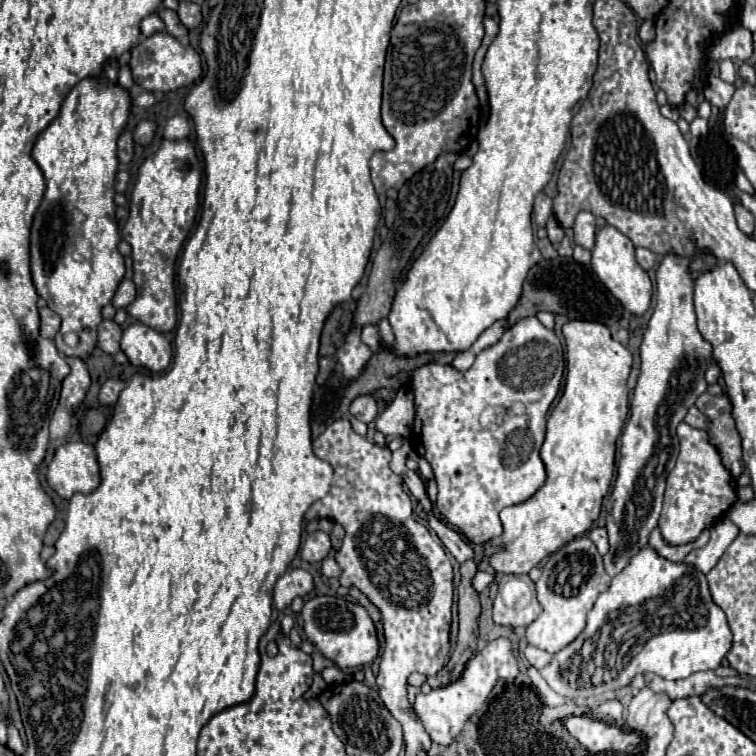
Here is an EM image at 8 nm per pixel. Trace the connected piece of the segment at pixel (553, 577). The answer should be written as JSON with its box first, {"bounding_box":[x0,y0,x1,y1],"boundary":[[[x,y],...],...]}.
{"bounding_box":[526,535,610,653],"boundary":[[[584,535],[584,537],[576,537],[574,541],[566,543],[560,551],[552,553],[548,557],[548,561],[542,565],[542,577],[538,579],[536,583],[536,593],[538,593],[538,601],[542,605],[542,615],[532,621],[526,629],[526,639],[530,645],[538,647],[538,649],[544,649],[548,653],[558,653],[562,651],[566,645],[570,645],[586,627],[586,613],[594,607],[596,599],[600,593],[604,593],[608,589],[608,583],[610,583],[610,577],[608,573],[604,571],[604,565],[602,565],[602,555],[596,551],[596,545]]]}

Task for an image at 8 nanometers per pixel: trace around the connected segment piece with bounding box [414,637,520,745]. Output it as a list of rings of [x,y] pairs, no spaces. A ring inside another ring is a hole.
[[[498,637],[490,641],[484,649],[476,651],[474,657],[466,663],[462,675],[438,689],[432,689],[428,695],[418,695],[414,701],[414,711],[420,717],[424,729],[428,731],[430,739],[438,745],[450,745],[464,729],[466,721],[484,705],[486,697],[490,695],[492,687],[504,679],[504,681],[514,681],[520,675],[520,665],[512,647],[512,641],[506,637]]]

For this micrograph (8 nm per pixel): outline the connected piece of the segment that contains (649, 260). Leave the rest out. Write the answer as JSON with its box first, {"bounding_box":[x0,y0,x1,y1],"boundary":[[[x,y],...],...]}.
{"bounding_box":[636,247,656,271],"boundary":[[[638,247],[638,249],[636,249],[636,261],[638,261],[638,265],[640,265],[642,269],[648,271],[648,269],[654,265],[656,257],[654,257],[652,251],[648,251],[648,249],[644,249],[644,247]]]}

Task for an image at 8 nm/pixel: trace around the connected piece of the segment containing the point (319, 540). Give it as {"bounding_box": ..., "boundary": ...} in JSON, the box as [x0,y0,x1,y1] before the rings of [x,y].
{"bounding_box":[300,531,330,563],"boundary":[[[324,531],[310,533],[300,547],[300,555],[308,563],[322,561],[328,555],[328,551],[330,551],[330,537]]]}

